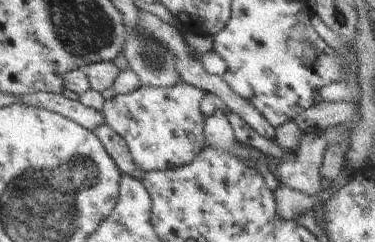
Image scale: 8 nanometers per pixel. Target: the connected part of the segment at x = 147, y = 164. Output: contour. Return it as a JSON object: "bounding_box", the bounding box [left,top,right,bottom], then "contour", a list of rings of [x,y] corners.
{"bounding_box":[104,81,206,171],"contour":[[[179,81],[172,87],[146,87],[126,95],[104,100],[105,122],[125,140],[134,163],[143,171],[164,171],[189,164],[206,144],[204,122],[199,104],[206,92]]]}

